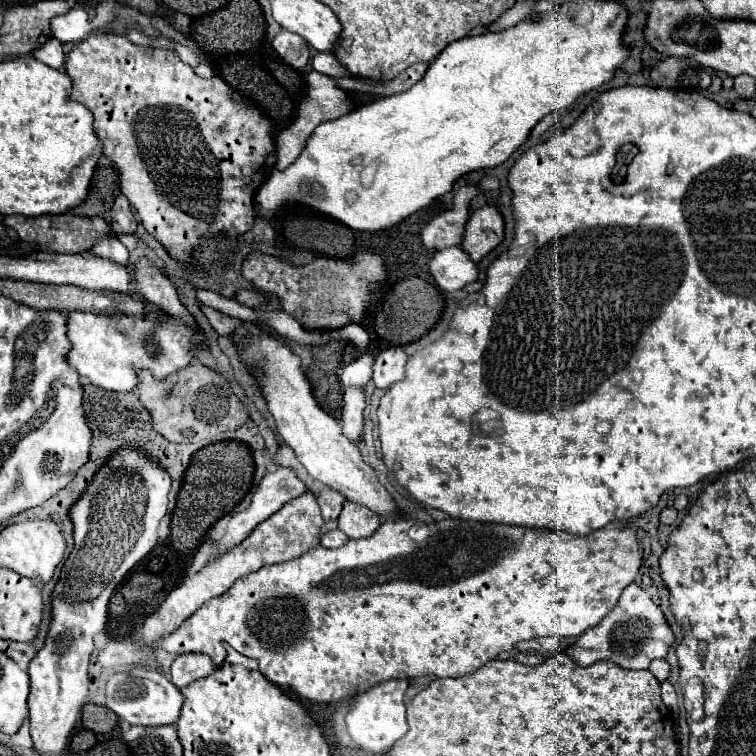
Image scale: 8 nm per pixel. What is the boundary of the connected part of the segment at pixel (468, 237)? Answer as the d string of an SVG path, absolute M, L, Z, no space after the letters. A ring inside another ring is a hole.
M481 207L469 215L465 229L465 239L461 247L469 253L473 261L481 261L489 251L493 251L505 237L505 221L497 207Z

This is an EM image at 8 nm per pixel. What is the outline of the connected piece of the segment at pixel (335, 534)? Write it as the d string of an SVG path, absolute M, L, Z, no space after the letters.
M333 529L333 531L327 531L327 533L321 535L321 545L323 547L341 547L347 541L349 541L349 537L339 529Z

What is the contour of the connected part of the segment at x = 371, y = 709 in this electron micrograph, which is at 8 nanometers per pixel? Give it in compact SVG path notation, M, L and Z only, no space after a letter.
M395 679L395 681L383 681L365 693L357 695L353 699L353 707L345 717L347 729L351 739L367 753L385 755L397 739L401 739L407 733L407 719L405 719L405 703L403 695L407 689L407 679Z

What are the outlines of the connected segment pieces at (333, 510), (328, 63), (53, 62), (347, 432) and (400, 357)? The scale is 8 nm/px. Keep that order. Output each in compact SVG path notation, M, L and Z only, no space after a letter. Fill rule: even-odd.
M323 489L319 495L317 495L317 503L321 507L321 515L325 521L331 521L331 519L337 519L341 509L343 509L343 503L345 503L345 497L339 495L337 491L333 489Z
M317 53L311 59L311 67L329 77L353 77L349 73L349 69L345 69L343 63L339 63L339 59L335 59L333 53Z
M49 39L41 49L35 51L35 59L39 59L41 63L45 63L45 65L49 65L49 67L53 67L53 69L61 69L63 63L65 63L61 41Z
M347 389L345 405L343 405L343 435L353 443L363 439L363 409L365 409L365 391L363 389Z
M389 347L381 351L373 361L373 381L379 389L387 389L393 383L405 379L407 355L401 347Z

